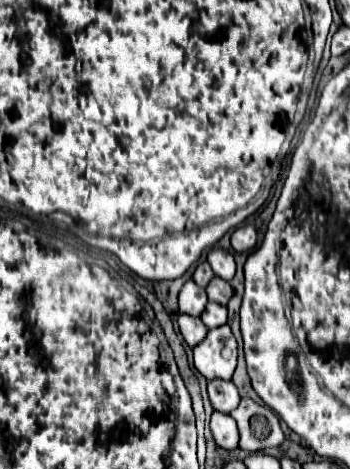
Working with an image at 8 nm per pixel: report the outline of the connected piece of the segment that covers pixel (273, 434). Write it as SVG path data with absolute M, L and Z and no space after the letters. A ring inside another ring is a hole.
M243 397L241 403L231 411L231 417L237 421L241 449L261 451L267 447L279 447L283 443L283 431L279 427L277 415L249 397Z

